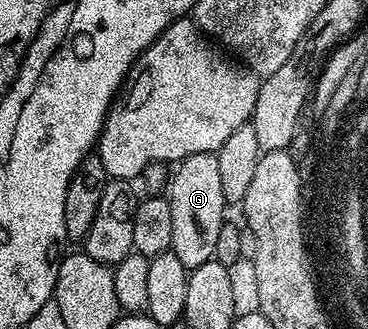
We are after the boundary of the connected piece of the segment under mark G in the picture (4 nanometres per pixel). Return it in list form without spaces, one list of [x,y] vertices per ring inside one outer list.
[[[197,152],[193,156],[182,158],[174,170],[171,187],[165,191],[173,216],[173,238],[170,250],[190,272],[214,259],[217,235],[221,233],[225,221],[223,209],[228,209],[229,203],[221,192],[221,175],[217,173],[217,153]]]

